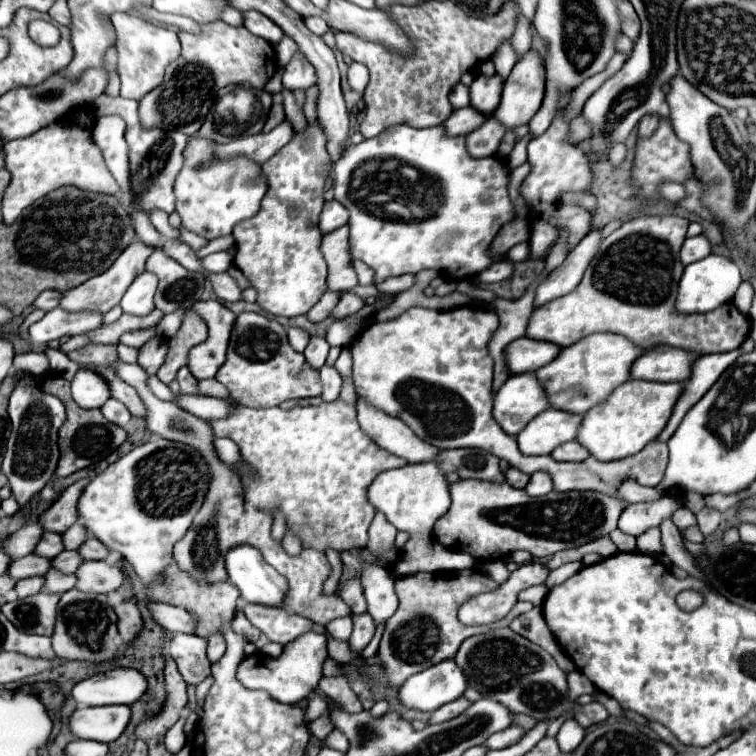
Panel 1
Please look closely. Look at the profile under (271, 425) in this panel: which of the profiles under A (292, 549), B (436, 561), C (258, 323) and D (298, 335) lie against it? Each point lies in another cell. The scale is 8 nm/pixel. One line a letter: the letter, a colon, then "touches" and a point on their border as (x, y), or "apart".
A: touches (296, 534)
B: touches (372, 481)
C: touches (257, 407)
D: apart

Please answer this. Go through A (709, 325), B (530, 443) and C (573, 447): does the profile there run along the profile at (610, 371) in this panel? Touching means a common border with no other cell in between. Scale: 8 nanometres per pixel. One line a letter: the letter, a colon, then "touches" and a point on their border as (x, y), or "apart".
A: touches (607, 332)
B: touches (565, 410)
C: apart

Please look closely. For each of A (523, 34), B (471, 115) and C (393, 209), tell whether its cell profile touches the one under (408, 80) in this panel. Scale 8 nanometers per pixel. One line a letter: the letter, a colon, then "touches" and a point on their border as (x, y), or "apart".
A: touches (515, 26)
B: touches (446, 118)
C: touches (404, 124)

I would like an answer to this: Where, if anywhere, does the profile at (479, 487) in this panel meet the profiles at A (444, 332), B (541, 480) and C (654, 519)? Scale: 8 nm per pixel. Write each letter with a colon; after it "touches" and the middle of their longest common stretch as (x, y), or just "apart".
A: touches (586, 490)
B: touches (536, 496)
C: touches (620, 515)

